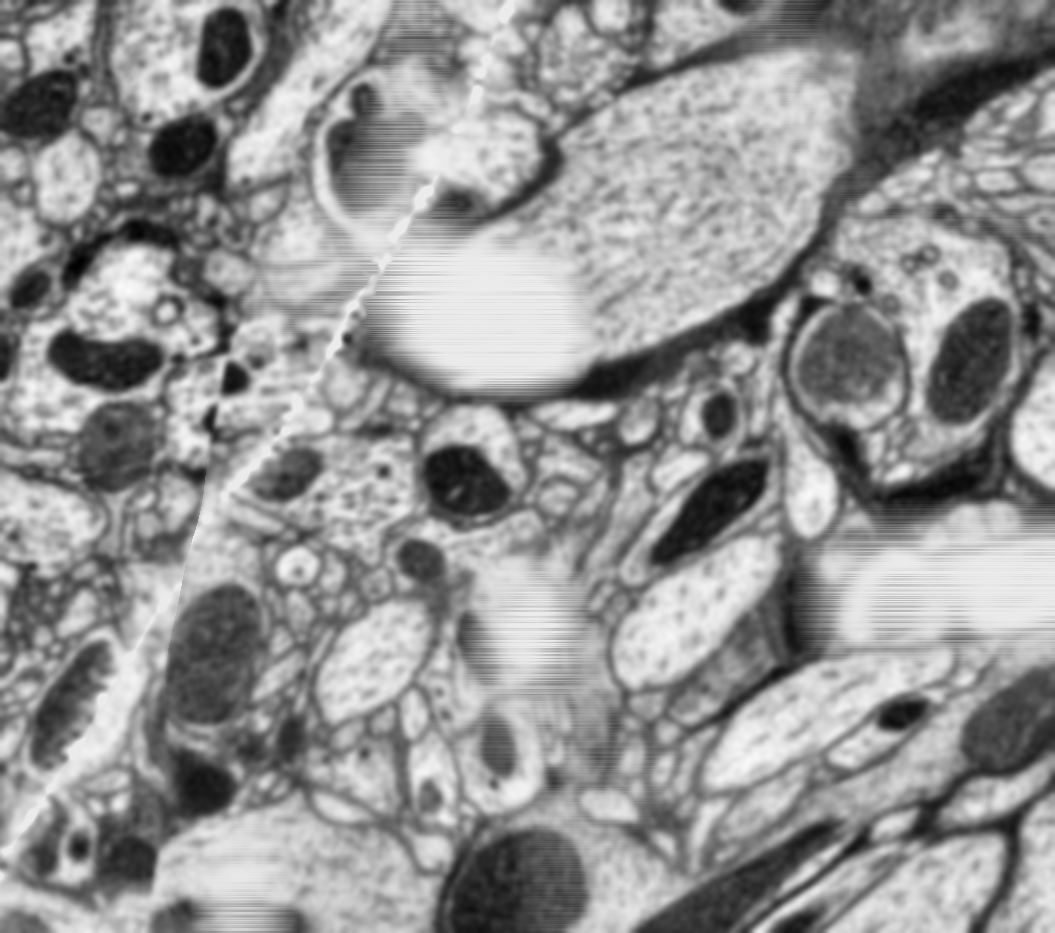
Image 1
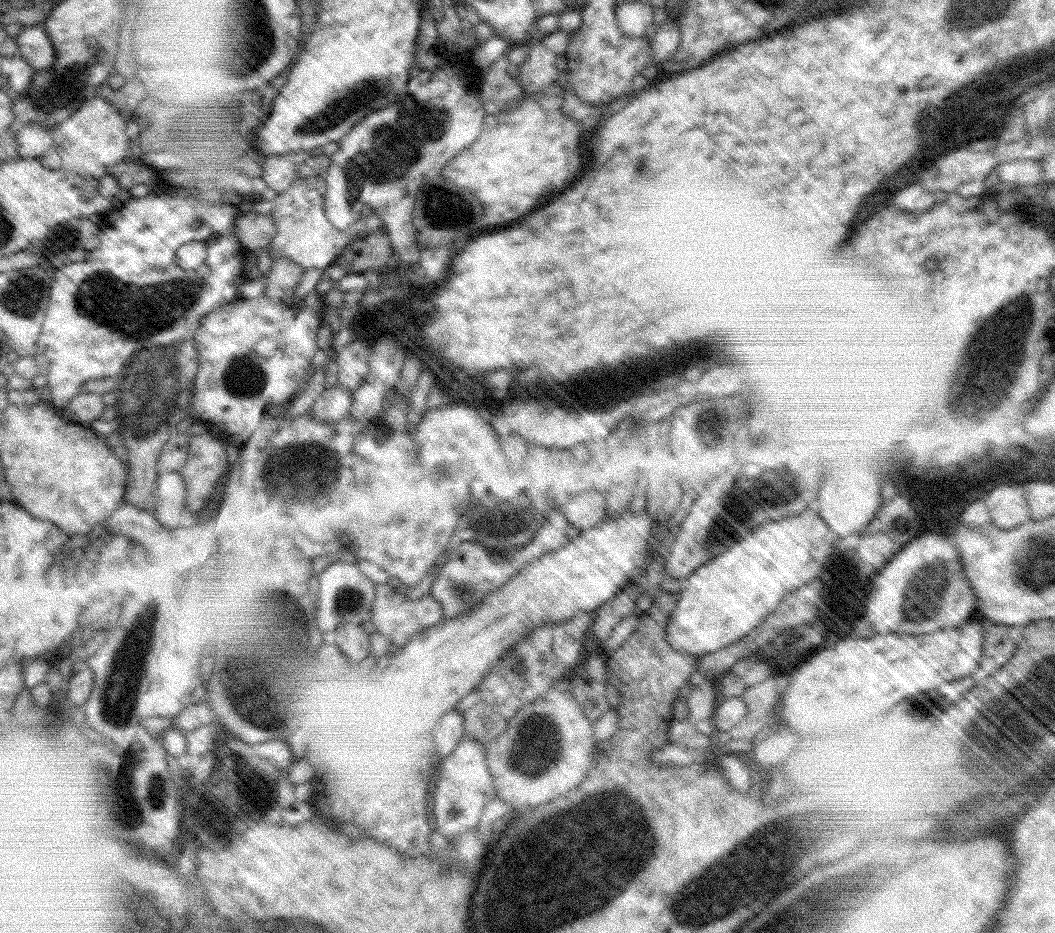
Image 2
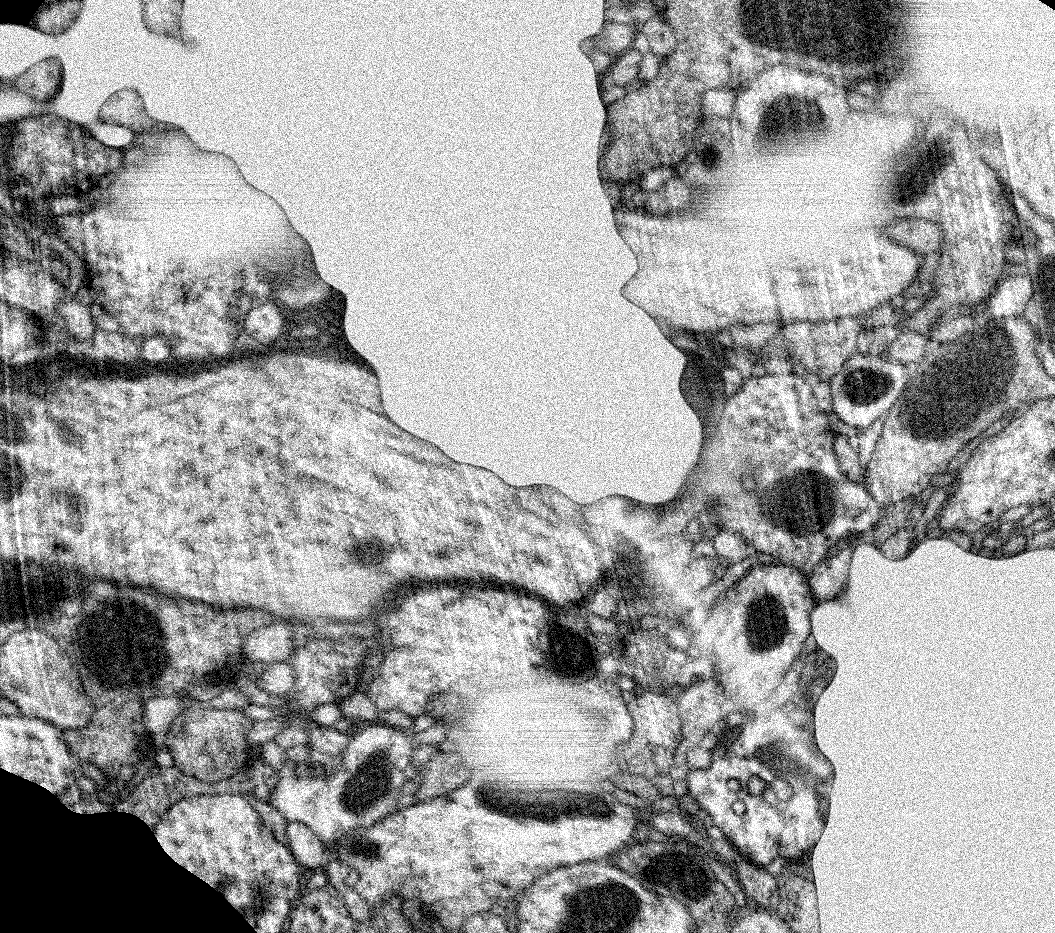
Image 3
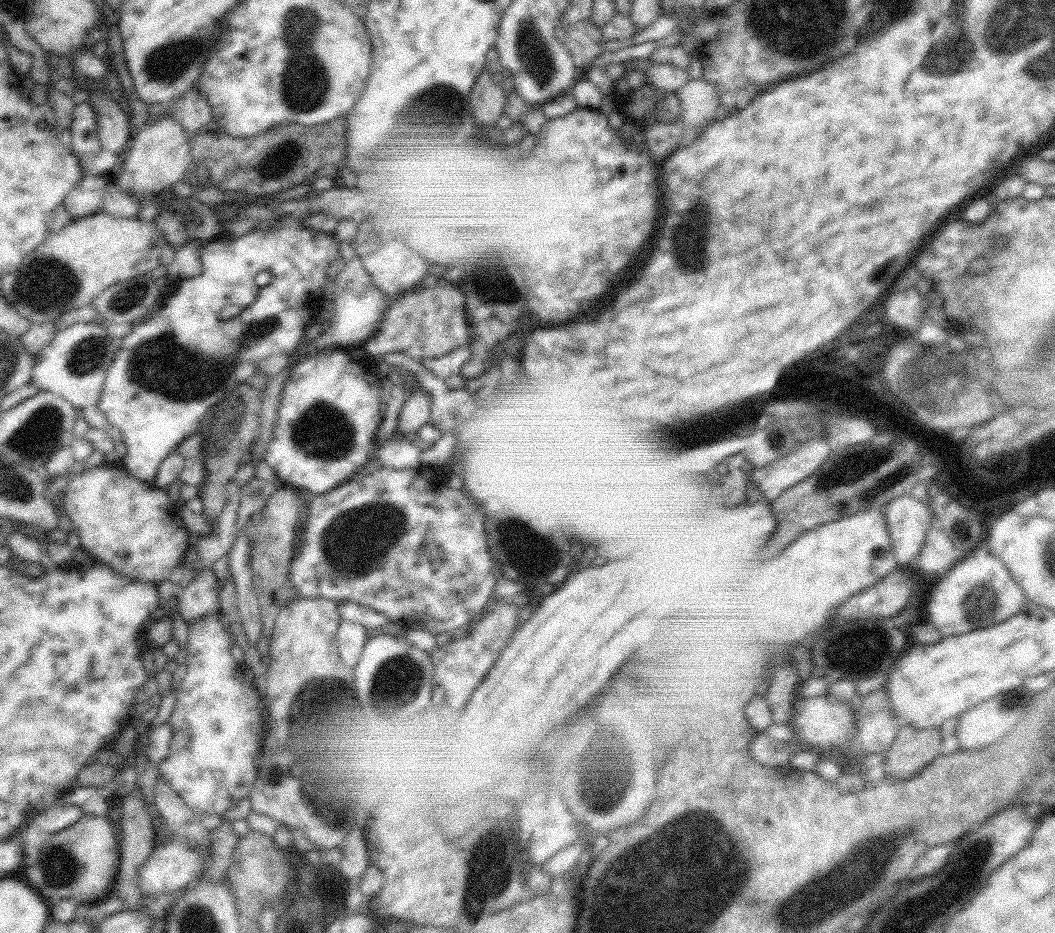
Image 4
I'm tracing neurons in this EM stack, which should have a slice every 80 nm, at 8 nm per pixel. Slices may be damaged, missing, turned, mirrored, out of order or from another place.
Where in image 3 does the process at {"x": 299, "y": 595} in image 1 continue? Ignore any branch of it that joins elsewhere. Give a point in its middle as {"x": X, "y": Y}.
{"x": 943, "y": 178}

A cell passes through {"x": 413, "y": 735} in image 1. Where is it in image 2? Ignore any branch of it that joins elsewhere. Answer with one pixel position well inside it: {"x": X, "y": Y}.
{"x": 448, "y": 732}

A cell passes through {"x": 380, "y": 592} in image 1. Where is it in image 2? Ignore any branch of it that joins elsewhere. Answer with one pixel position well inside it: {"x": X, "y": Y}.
{"x": 400, "y": 620}

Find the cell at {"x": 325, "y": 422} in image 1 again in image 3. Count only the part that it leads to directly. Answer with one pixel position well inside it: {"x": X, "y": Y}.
{"x": 726, "y": 543}

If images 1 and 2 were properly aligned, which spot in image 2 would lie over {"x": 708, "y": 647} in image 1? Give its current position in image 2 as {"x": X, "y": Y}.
{"x": 754, "y": 621}

